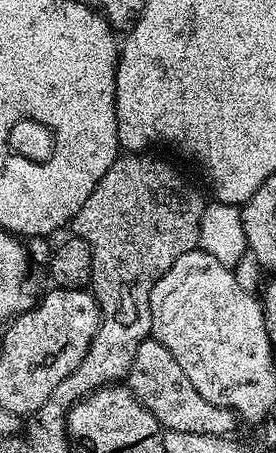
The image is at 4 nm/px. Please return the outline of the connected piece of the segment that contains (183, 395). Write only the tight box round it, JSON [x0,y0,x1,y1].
[125,337,237,436]

